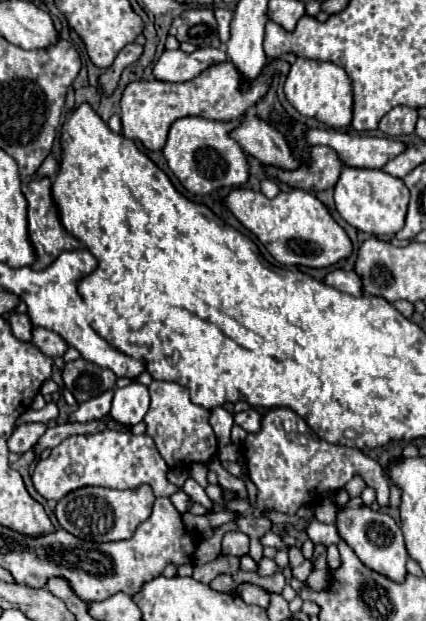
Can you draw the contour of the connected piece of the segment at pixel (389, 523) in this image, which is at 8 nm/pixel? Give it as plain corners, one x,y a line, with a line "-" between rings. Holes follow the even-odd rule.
352,498
348,502
348,508
338,512
338,520
336,520
338,532
342,536
342,540
346,540
350,544
350,548
360,556
360,560
374,572
386,576
392,582
404,582
406,580
406,546
404,546
404,536
400,526
392,520
392,516
388,516
386,512
374,512
366,506
360,504
358,498
-
378,532
380,532
380,546
378,544

